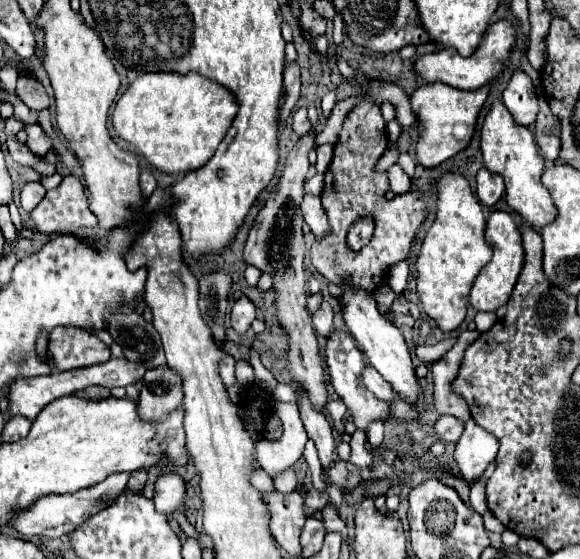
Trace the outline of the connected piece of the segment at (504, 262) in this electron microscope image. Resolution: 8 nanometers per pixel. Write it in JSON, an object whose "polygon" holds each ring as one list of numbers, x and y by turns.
{"polygon":[[502,210,492,212,488,218,488,226,486,226,486,240,490,242,494,254,492,254,492,260,482,268,482,272,478,274,478,278,472,286,470,304,482,312,496,312,512,296,512,288,516,286,516,280,524,266,522,234,520,234,520,228,518,228,518,222,514,220,514,216,510,212,502,212]]}

